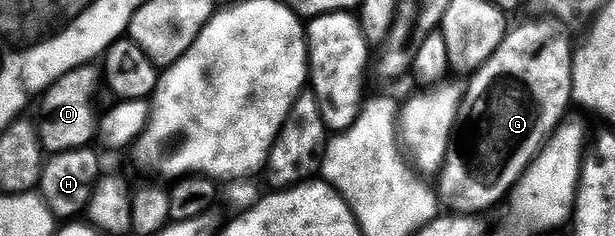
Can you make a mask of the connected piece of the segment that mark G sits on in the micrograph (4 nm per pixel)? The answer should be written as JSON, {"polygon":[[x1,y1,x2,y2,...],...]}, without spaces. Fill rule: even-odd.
{"polygon":[[551,18,544,19,545,20,541,22,521,24,518,28,510,27,505,33,499,50,495,50,495,54,491,54,489,61,487,61,478,72,473,73,471,79,468,81,468,84,470,83,469,89,467,87,464,89,461,97,461,109,457,112,457,124,453,128,453,138,449,141,449,149,445,155,445,165,442,166,439,173,439,179,441,179,439,200,444,207,445,204,449,207,446,209,448,209,450,213,481,214,477,212,485,212,488,208,495,207,497,203,500,205,502,201,508,197,509,193,513,191,513,187,521,181,521,176,531,167,535,157,541,153,542,148,545,147,546,140,557,131,559,125,566,119,565,111,574,103,572,94,574,45,569,45,569,38,565,34,566,29,562,27,560,23,557,23]]}

